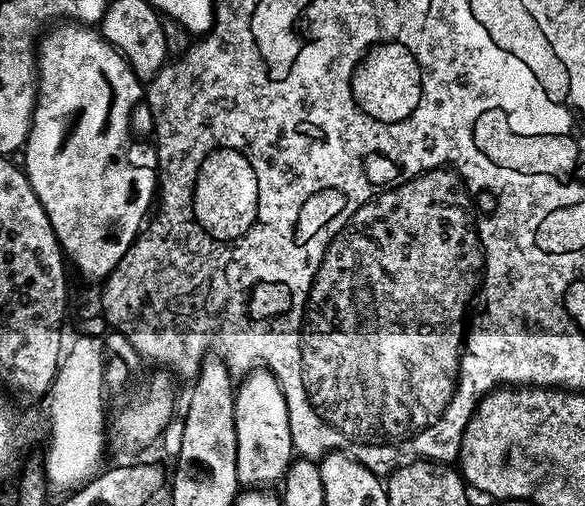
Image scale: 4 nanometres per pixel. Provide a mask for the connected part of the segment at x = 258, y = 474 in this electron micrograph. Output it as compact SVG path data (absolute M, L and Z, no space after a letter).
M256 367L238 382L235 389L235 426L240 486L271 487L274 481L275 484L282 482L293 460L293 428L285 395L275 376L267 369Z

